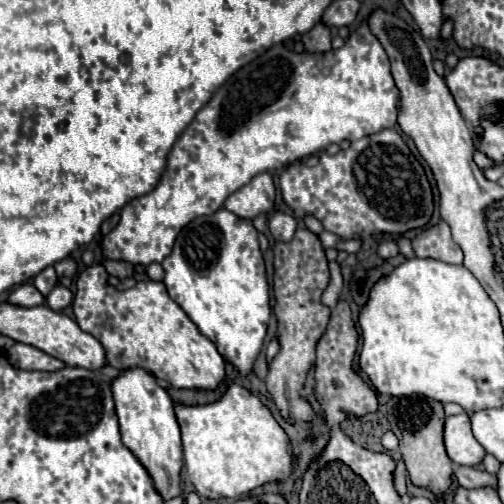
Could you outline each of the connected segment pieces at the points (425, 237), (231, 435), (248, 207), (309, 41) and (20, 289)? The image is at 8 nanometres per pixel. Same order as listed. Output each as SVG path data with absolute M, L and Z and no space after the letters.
M447 222L425 228L413 240L413 250L417 258L433 258L447 264L463 264L463 252L451 238L451 228Z
M231 384L221 400L205 406L175 406L177 420L183 438L183 460L187 466L189 456L189 482L195 486L199 496L219 500L219 498L239 498L263 484L279 484L291 476L293 454L291 440L287 432L277 424L271 410L261 402L261 398L241 384Z
M259 174L249 184L233 192L225 200L225 208L243 218L255 218L257 214L267 214L273 210L275 184L271 174Z
M317 24L313 30L303 34L303 46L309 54L325 54L331 50L331 34L325 24Z
M21 284L11 292L9 302L29 308L29 306L41 306L45 302L45 298L33 284Z

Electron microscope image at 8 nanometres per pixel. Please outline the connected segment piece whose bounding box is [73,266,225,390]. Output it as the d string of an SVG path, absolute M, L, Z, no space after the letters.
M89 266L77 278L73 312L79 328L101 342L107 364L111 364L117 370L141 366L153 372L157 378L169 382L173 388L187 388L187 390L215 390L225 378L223 356L219 354L215 344L199 332L199 328L191 322L191 318L183 312L183 308L175 300L171 300L163 282L153 282L153 280L137 282L133 288L117 292L107 284L107 272L103 266Z

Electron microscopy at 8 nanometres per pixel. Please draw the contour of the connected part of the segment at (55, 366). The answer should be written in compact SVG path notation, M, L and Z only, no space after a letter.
M13 344L7 352L9 356L9 362L17 368L23 368L23 370L41 370L41 372L55 372L55 370L61 370L65 366L65 362L45 354L43 350L39 348L33 348L33 346L27 346L27 344Z

